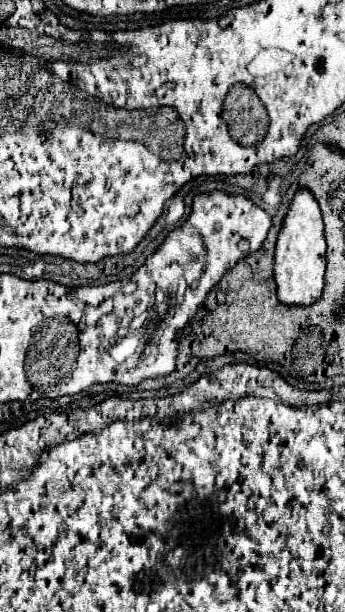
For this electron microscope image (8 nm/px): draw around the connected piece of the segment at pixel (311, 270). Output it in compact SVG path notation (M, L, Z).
M303 188L295 194L291 208L283 220L275 248L275 282L277 296L287 306L309 306L321 298L325 286L325 234L323 218L313 194Z

